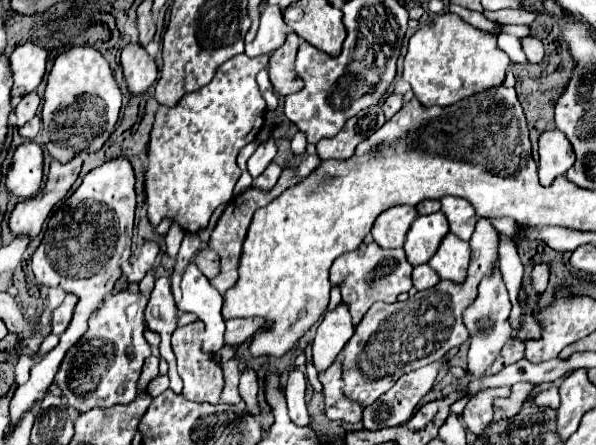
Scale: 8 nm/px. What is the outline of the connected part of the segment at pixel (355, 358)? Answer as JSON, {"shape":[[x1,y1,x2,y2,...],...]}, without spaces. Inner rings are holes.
{"shape":[[481,218,469,240,471,264,463,284,441,282,435,288,417,292,403,302,377,302,357,324,355,334,339,352,337,360,343,370,343,392,349,400,367,408,383,392,387,392,401,374,431,364,445,356,453,346,461,346,469,338,469,330,463,324,463,310,477,298,477,286,483,276,491,276,499,260,501,236,491,224,491,218]]}

